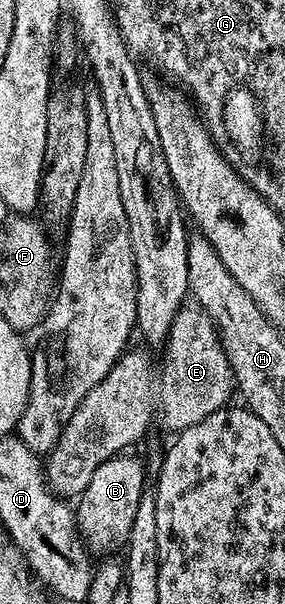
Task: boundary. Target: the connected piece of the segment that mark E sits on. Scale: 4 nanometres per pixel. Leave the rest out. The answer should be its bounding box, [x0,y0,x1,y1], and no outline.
[45,304,235,499]

